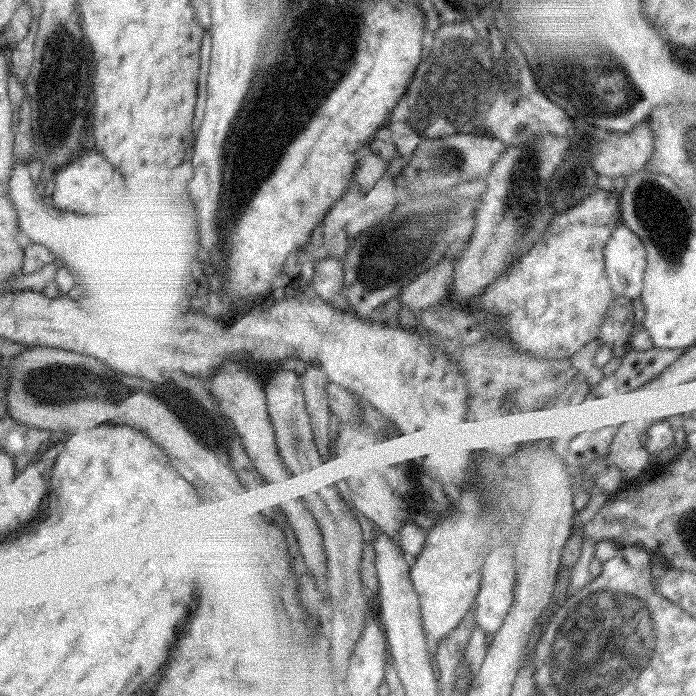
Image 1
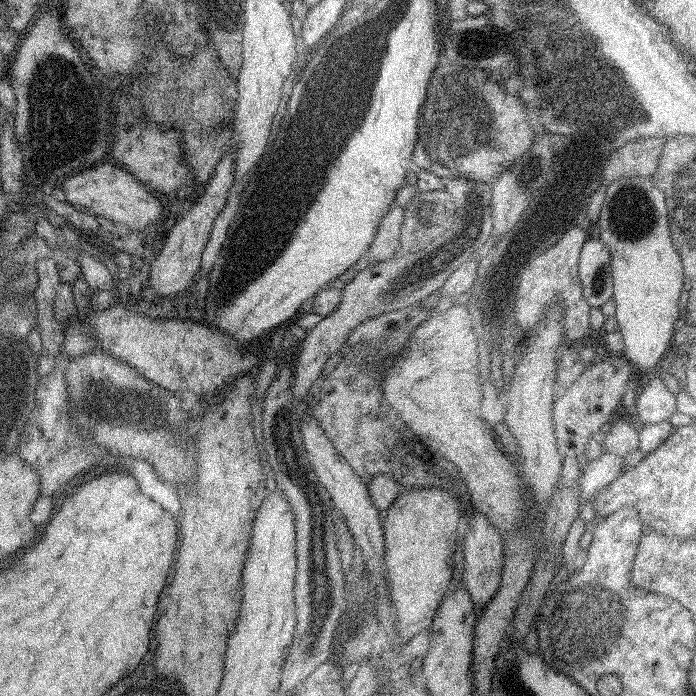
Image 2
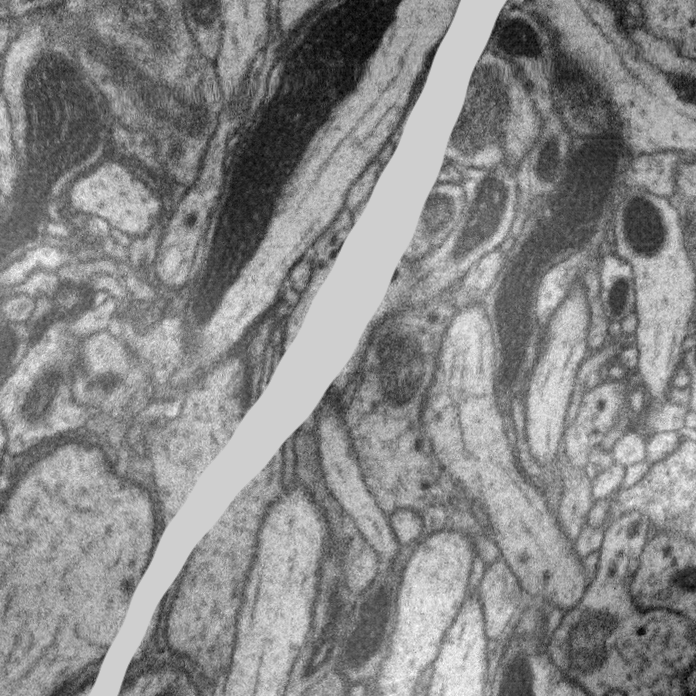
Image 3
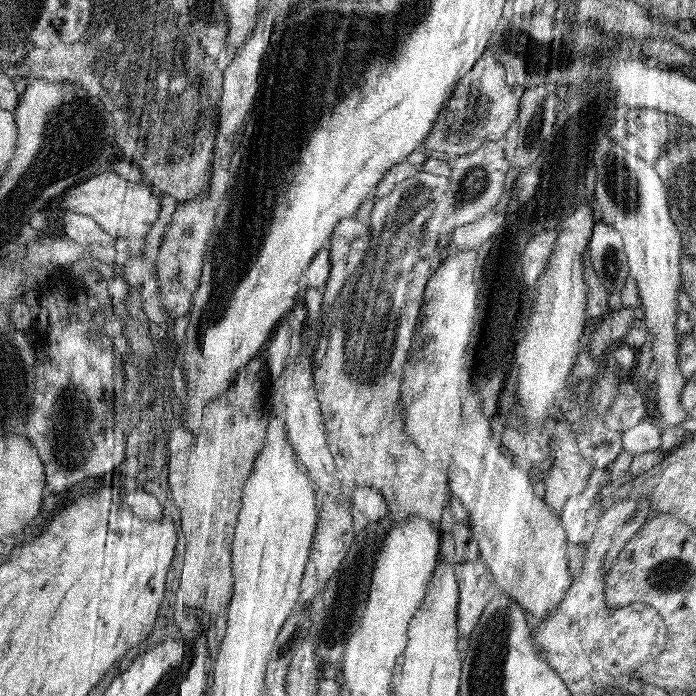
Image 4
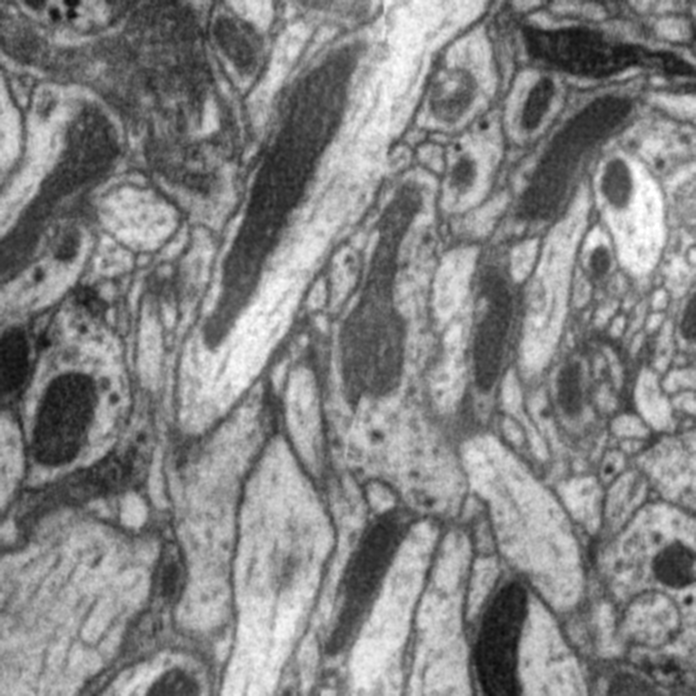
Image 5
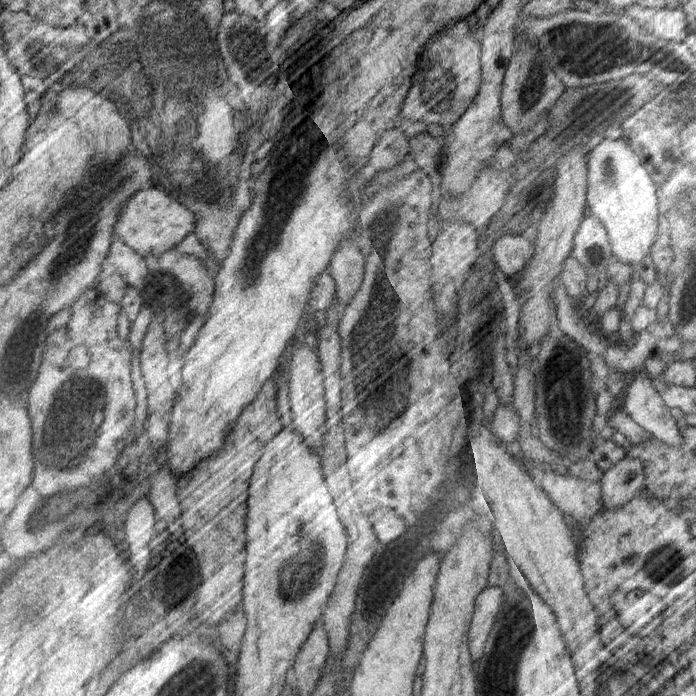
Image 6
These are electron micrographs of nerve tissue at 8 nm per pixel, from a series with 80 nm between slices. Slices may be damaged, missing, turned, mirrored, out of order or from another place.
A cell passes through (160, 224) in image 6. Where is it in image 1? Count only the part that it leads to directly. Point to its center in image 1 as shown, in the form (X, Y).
(87, 183)

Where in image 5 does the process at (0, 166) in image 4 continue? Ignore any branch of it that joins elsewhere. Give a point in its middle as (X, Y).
(5, 147)

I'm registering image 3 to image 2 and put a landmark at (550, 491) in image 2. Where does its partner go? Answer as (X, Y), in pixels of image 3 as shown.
(560, 515)

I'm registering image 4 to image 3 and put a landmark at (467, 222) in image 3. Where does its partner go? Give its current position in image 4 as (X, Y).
(452, 200)

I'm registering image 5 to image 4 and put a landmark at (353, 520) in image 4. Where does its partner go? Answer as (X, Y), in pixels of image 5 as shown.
(364, 518)

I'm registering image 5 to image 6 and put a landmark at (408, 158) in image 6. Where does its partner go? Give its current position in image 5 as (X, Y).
(416, 162)

